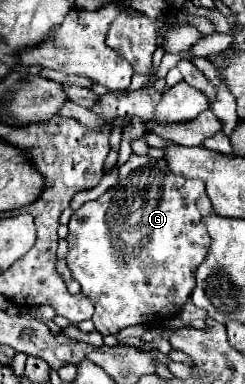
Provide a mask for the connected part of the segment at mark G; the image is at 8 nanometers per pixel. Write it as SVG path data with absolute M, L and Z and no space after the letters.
M132 153L118 169L118 183L102 197L84 203L74 211L68 223L68 269L82 285L82 293L94 301L94 325L102 335L116 333L130 325L160 325L176 317L192 295L196 285L194 271L208 253L210 235L202 223L204 215L212 213L204 183L186 179L168 169L164 159Z

